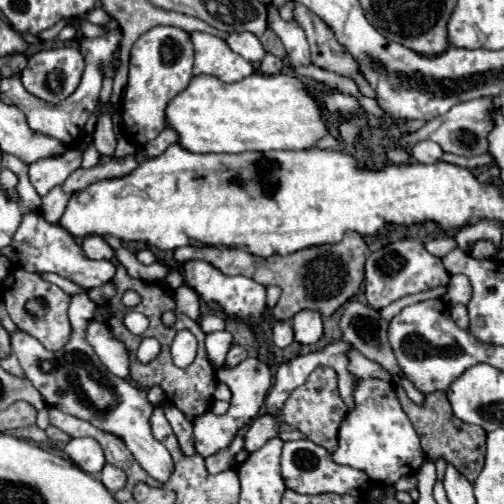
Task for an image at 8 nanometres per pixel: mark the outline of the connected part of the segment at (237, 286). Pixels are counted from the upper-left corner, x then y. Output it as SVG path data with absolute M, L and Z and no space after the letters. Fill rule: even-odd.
M188 260L182 266L182 276L184 276L184 284L188 288L192 288L204 302L218 302L218 304L222 304L222 310L228 316L238 316L238 318L244 318L244 320L248 320L252 324L264 320L266 290L264 290L262 284L254 282L252 278L246 278L246 276L226 276L218 268L214 268L210 262L204 262L204 260Z

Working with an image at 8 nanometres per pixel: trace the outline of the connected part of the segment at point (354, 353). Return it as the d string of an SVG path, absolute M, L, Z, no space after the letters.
M350 350L348 352L348 358L350 358L350 372L356 374L358 378L380 378L380 380L386 380L386 382L392 382L392 376L378 364L378 362L372 362L368 360L366 356L362 356L358 350Z

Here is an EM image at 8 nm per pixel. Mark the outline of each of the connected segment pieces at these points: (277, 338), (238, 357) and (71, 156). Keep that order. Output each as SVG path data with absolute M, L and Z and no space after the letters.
M276 322L272 328L272 342L278 348L286 348L288 344L292 344L292 340L294 340L292 324L290 322Z
M234 344L234 346L228 350L228 354L226 354L226 362L224 362L224 366L226 366L226 368L232 368L232 366L240 364L244 358L246 358L246 350L244 350L242 346Z
M68 148L64 154L54 158L44 158L30 164L30 182L40 196L48 194L54 186L62 186L64 180L80 168L82 152Z

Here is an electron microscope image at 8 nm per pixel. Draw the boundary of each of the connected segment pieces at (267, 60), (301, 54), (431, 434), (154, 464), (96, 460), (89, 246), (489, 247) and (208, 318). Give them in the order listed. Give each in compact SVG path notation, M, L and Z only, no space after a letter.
M266 54L262 64L260 64L262 74L278 74L278 72L282 72L282 68L284 68L284 62L278 56L272 56L272 54Z
M268 6L268 22L270 22L270 28L276 32L276 36L282 40L282 44L286 48L290 68L308 66L310 64L310 50L308 50L304 30L298 28L298 24L294 20L284 22L274 6Z
M396 390L398 400L402 404L402 410L406 412L406 416L410 418L414 430L420 436L420 444L422 450L426 452L426 456L430 456L432 460L444 458L448 464L452 464L454 468L458 468L460 474L464 474L470 482L474 482L484 466L484 454L486 454L486 432L480 426L470 426L462 420L458 420L452 414L450 402L446 400L444 392L434 392L426 396L424 406L416 406L404 390Z
M86 292L74 294L70 302L70 326L72 334L66 346L58 352L48 352L34 336L16 330L10 336L12 354L16 354L26 378L34 384L34 388L44 396L48 406L54 406L70 416L90 422L98 430L114 434L124 440L134 460L158 482L168 482L174 472L174 462L170 452L152 436L150 416L154 406L148 402L146 392L138 386L132 386L128 380L118 378L100 364L96 352L86 344L84 330L88 320L94 318L96 304L88 298Z
M74 438L64 446L66 456L84 472L100 474L106 460L100 444L94 438Z
M86 236L80 242L80 248L90 260L112 260L114 258L114 250L100 236Z
M478 240L470 248L470 256L474 256L476 260L488 260L488 258L494 258L496 254L498 254L498 248L490 240Z
M206 314L200 320L200 326L208 326L208 332L216 332L216 330L224 330L224 318L218 314Z

